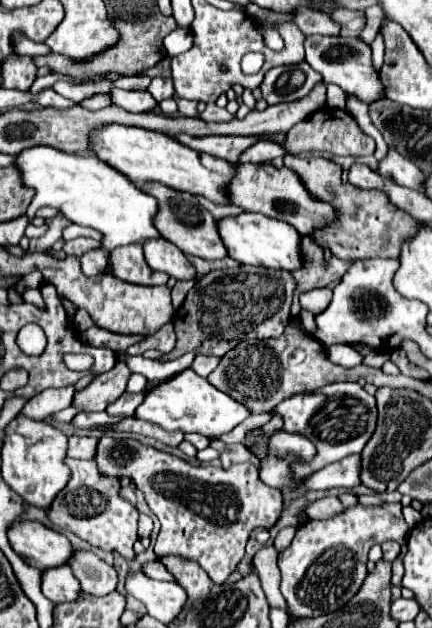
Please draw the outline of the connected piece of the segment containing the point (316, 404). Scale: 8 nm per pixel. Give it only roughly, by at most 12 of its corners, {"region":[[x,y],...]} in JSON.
{"region":[[358,382],[282,400],[270,414],[316,446],[294,478],[360,454],[376,400]]}

